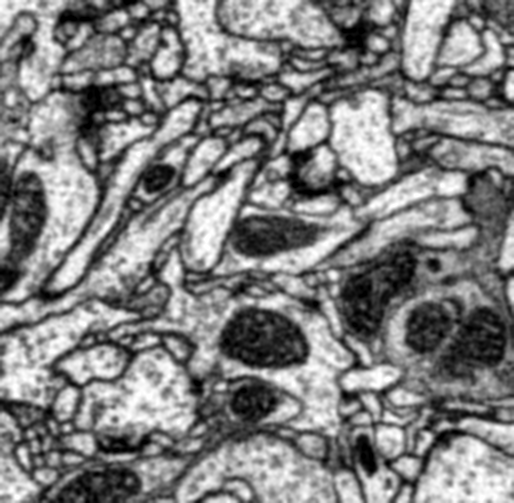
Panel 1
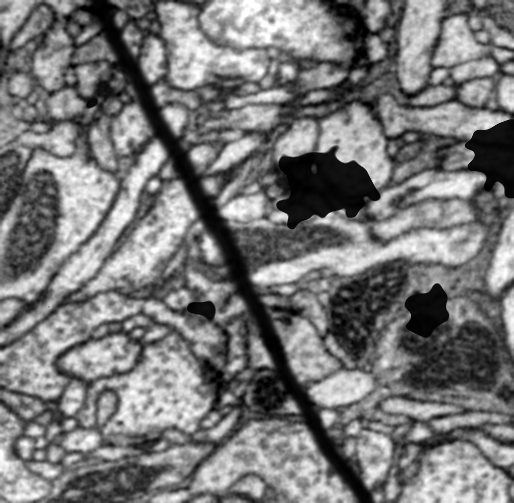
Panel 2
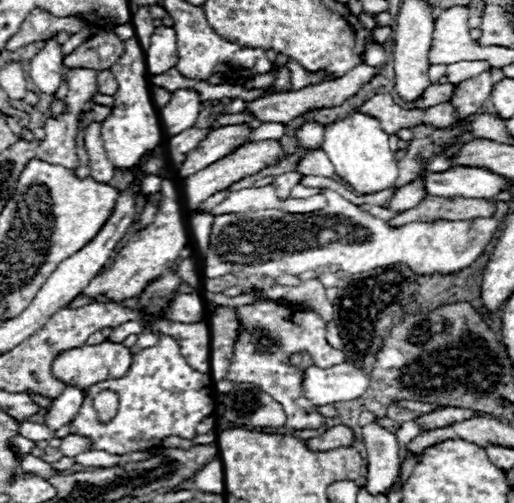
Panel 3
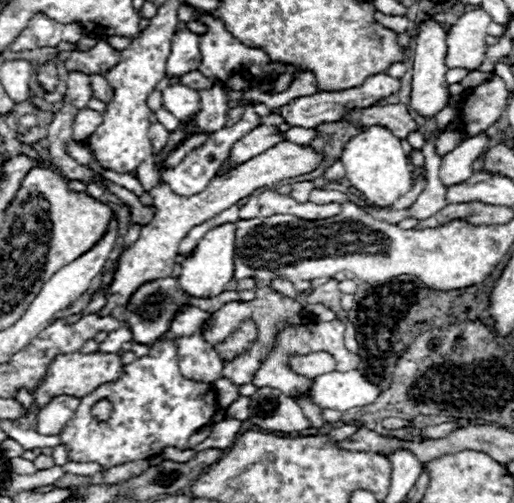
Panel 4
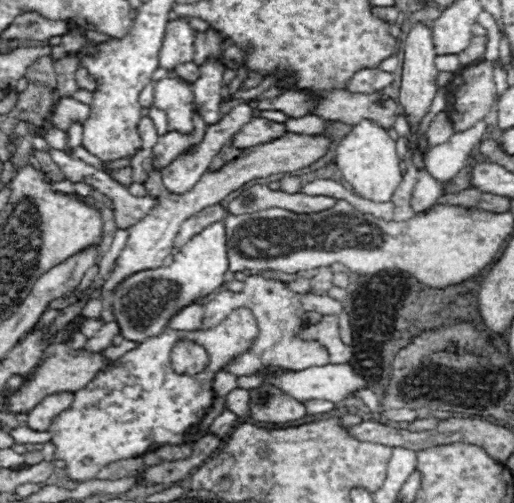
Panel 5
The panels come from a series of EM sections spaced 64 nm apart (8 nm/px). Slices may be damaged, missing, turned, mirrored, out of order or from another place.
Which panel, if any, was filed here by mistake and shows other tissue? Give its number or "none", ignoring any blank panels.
none

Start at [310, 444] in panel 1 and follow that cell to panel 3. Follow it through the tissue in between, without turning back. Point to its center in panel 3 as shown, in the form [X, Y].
[340, 436]

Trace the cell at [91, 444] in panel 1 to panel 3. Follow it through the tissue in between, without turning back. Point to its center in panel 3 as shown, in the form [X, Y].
[74, 445]

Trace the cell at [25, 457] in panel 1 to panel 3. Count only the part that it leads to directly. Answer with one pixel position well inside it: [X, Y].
[23, 446]

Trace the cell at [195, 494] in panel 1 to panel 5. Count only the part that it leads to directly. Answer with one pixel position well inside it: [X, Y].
[302, 476]

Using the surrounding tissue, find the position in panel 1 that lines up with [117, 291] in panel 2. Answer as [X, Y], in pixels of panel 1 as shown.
[100, 301]

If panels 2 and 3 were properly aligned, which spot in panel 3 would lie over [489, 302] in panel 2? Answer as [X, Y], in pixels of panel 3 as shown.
[490, 299]

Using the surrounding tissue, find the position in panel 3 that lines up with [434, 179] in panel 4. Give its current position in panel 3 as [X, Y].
[420, 171]

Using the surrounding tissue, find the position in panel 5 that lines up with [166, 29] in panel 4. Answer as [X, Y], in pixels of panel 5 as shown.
[155, 23]

